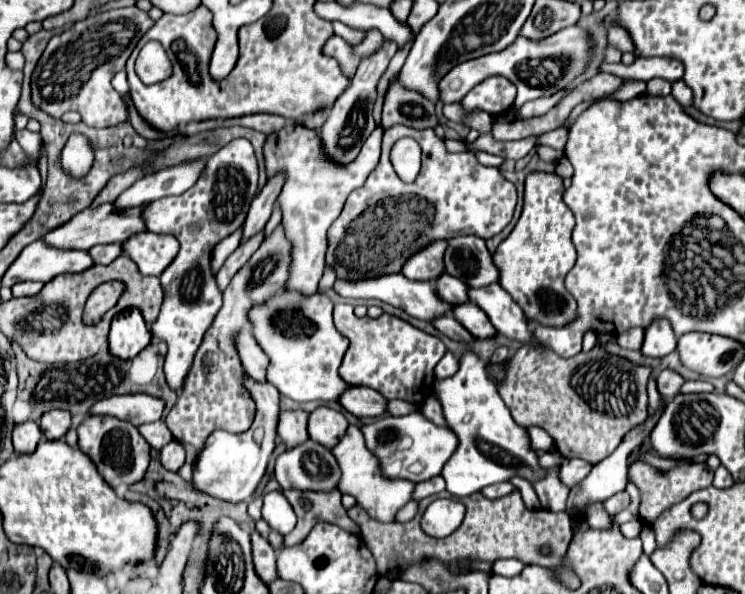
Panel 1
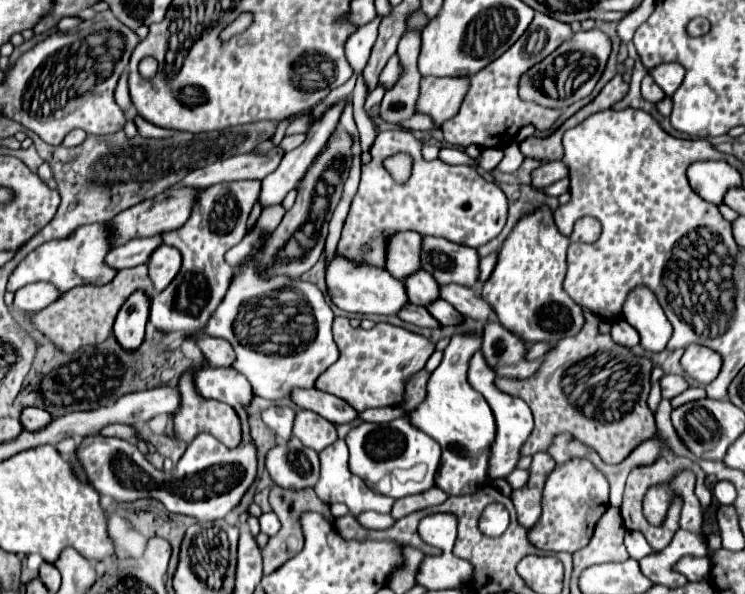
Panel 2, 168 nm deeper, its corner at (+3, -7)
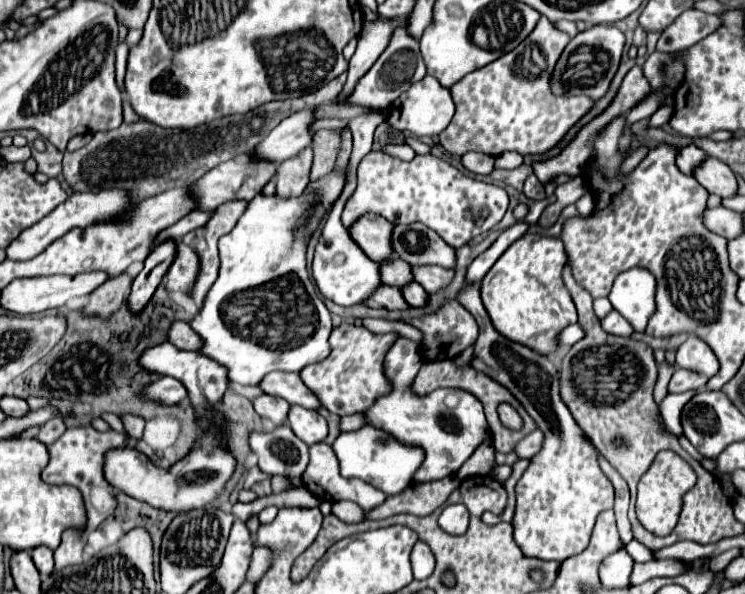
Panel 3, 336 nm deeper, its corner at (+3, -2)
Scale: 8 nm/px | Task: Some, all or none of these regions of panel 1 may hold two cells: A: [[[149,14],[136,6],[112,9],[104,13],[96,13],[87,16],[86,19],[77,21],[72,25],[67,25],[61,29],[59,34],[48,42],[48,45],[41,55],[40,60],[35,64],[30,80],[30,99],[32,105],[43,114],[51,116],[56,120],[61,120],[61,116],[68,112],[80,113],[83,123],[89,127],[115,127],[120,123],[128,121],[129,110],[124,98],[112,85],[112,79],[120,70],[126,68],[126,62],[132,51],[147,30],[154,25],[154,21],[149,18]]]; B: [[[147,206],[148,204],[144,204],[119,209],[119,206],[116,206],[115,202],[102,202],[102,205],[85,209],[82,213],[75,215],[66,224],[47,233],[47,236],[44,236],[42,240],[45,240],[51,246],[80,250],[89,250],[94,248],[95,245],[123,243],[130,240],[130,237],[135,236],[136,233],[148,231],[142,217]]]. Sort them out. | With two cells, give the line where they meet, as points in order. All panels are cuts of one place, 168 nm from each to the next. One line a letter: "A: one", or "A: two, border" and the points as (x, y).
A: one
B: one

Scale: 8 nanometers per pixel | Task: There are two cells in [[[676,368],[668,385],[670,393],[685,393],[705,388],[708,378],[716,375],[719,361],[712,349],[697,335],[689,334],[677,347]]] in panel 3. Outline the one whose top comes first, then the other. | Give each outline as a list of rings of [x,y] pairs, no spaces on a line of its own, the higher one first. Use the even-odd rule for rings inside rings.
[[[689,334],[684,343],[677,347],[676,367],[689,369],[701,373],[706,377],[716,375],[719,370],[719,361],[712,349],[697,335]]]
[[[676,367],[668,385],[670,393],[685,393],[685,391],[697,391],[705,388],[708,377],[689,371],[681,367]]]

